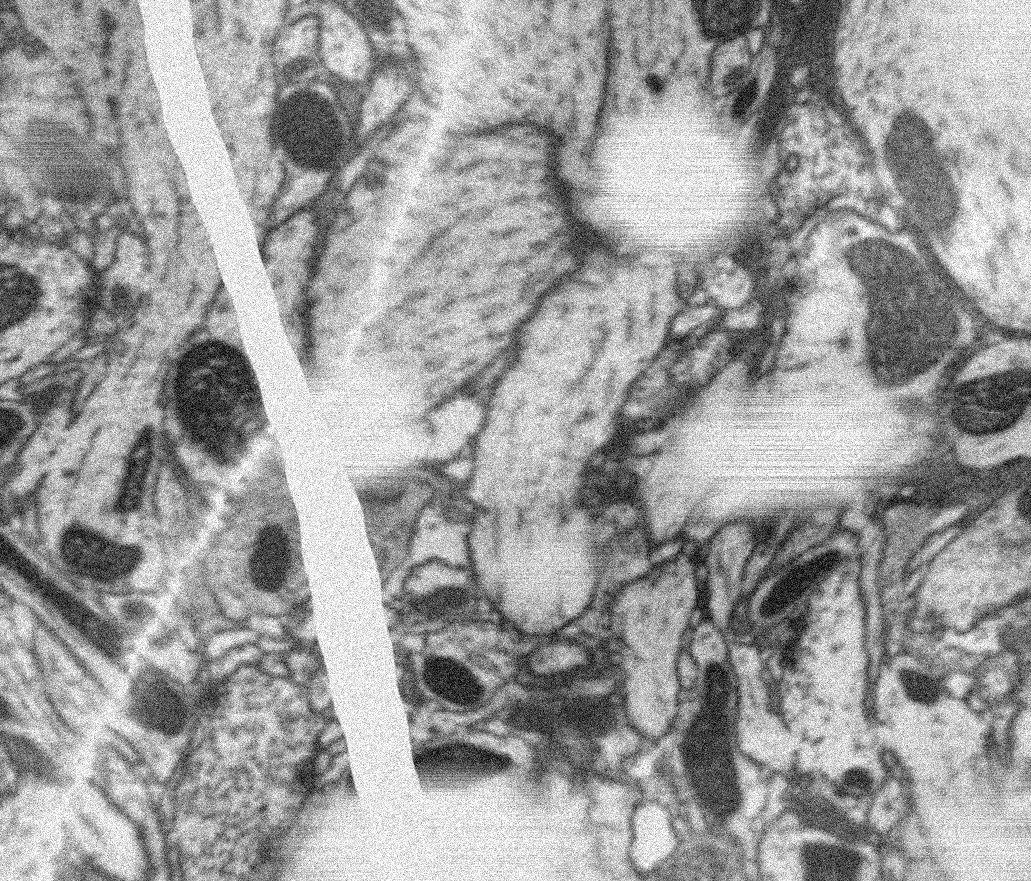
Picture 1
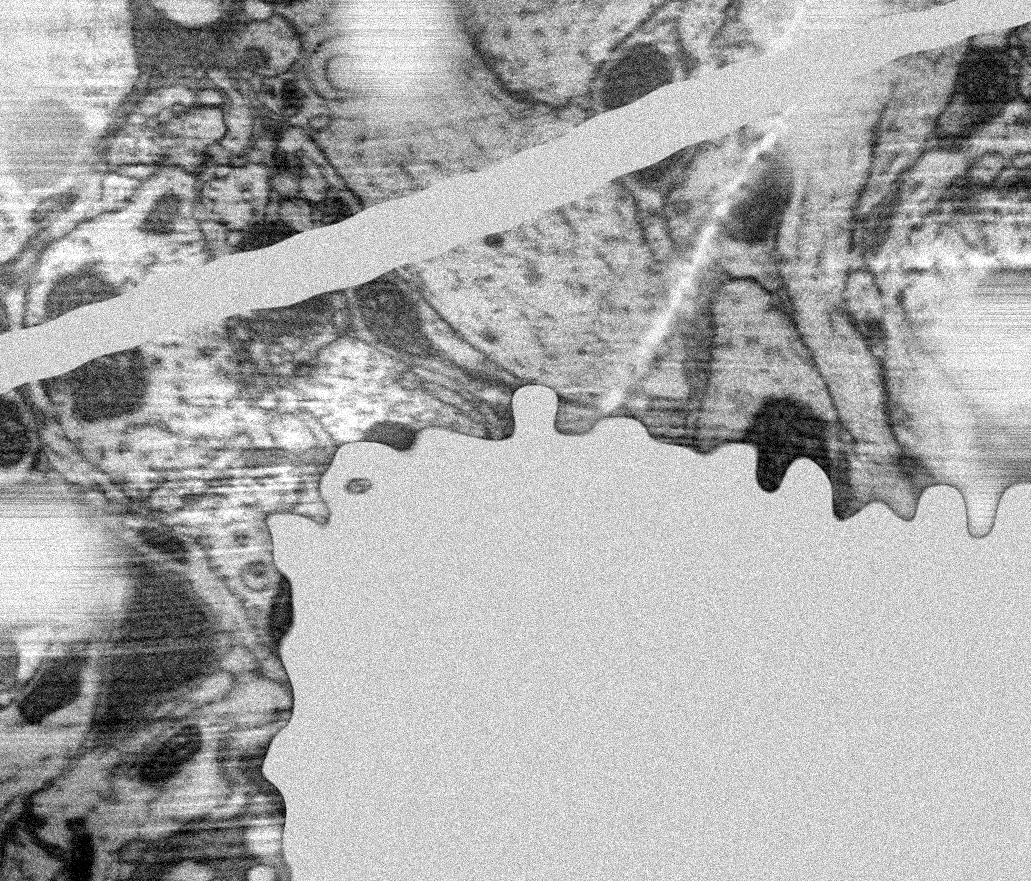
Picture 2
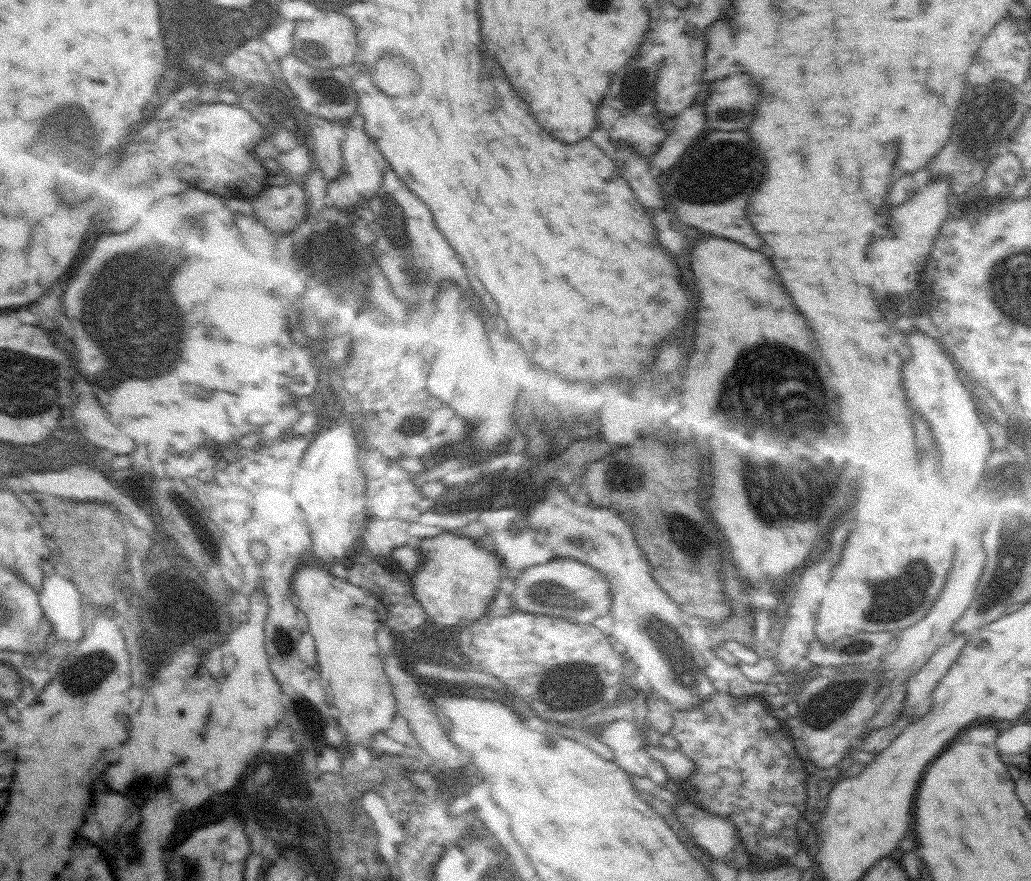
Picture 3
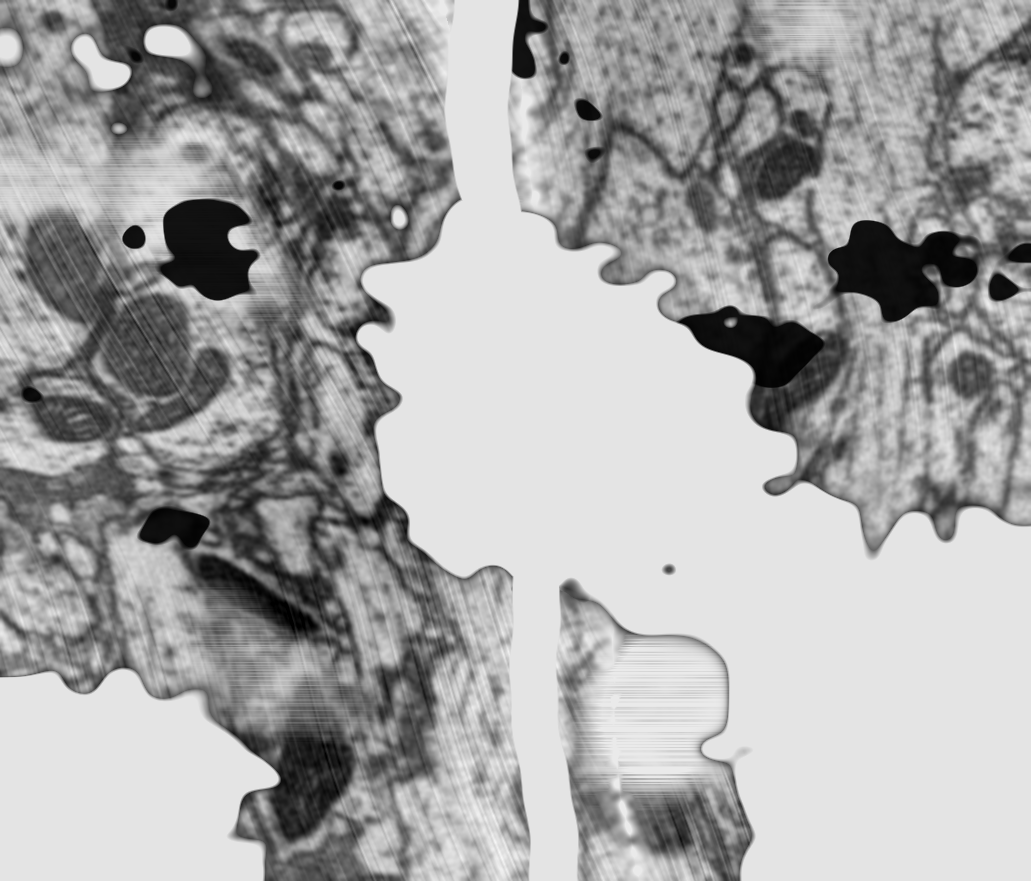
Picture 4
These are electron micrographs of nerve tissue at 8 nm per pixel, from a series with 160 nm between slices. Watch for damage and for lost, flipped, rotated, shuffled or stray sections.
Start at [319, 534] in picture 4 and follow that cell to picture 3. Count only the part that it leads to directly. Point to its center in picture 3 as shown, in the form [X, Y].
[342, 618]

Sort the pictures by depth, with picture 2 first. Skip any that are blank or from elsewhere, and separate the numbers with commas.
2, 3, 1, 4

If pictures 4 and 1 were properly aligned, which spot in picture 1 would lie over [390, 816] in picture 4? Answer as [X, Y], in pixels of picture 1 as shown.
[638, 808]

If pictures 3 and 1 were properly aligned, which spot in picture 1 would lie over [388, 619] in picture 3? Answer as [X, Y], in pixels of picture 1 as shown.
[616, 616]

